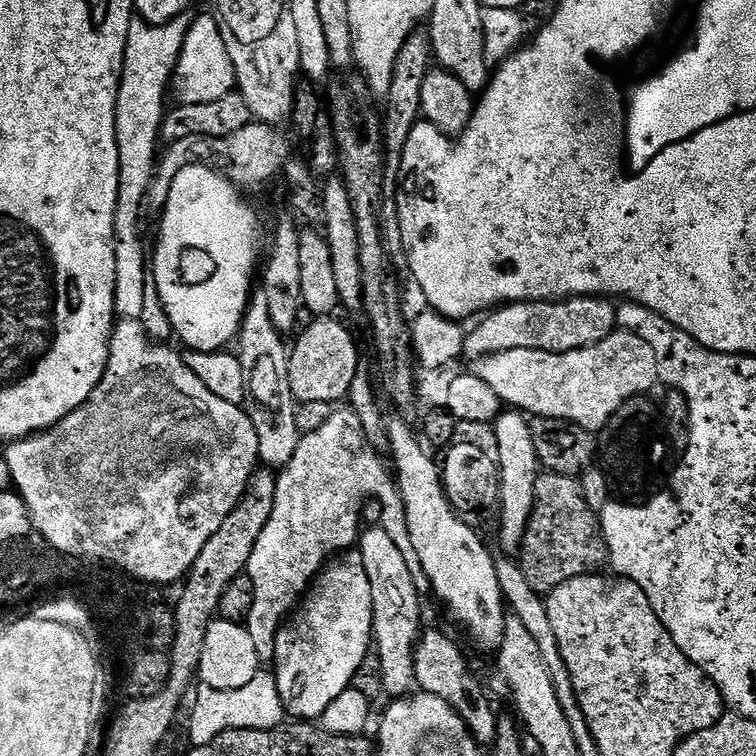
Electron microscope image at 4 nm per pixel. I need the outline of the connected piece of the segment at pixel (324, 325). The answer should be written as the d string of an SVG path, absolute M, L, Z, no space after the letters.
M332 316L313 319L312 325L295 337L296 348L291 349L290 390L301 405L332 404L335 400L343 401L350 390L350 382L354 382L354 374L362 371L360 364L360 348L352 337L352 332Z

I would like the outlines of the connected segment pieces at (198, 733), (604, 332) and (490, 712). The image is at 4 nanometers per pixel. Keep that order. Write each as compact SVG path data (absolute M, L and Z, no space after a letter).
M261 670L251 682L242 686L242 690L214 690L200 686L197 692L198 704L187 717L188 736L195 746L206 746L206 742L214 742L218 734L231 728L273 728L285 723L284 703L271 671Z
M569 296L567 300L523 300L517 304L505 303L489 311L476 329L464 337L464 356L470 358L487 358L497 352L506 350L546 350L547 352L569 352L582 350L602 342L614 331L616 326L617 305L611 299L602 296Z
M432 628L423 633L416 644L416 680L420 692L438 696L455 710L472 731L472 737L482 746L488 746L496 739L498 712L492 709L478 677L472 673L464 652L444 632Z

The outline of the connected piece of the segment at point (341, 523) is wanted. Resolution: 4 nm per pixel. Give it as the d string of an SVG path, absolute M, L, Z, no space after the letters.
M351 411L336 412L326 417L313 432L305 431L301 435L294 458L277 475L274 510L270 514L270 522L266 522L266 530L262 530L262 534L258 534L258 542L254 542L254 554L250 554L246 569L246 575L254 582L254 606L248 615L246 627L250 638L254 638L261 662L275 661L276 639L280 637L282 625L325 565L357 543L362 531L361 512L365 500L377 498L382 502L385 511L382 527L388 531L390 538L394 538L394 542L398 542L398 550L408 548L408 556L412 556L414 546L406 522L404 499L400 496L395 475L386 460L384 465L383 458L376 452L379 452L377 445L368 441L362 422L355 419Z

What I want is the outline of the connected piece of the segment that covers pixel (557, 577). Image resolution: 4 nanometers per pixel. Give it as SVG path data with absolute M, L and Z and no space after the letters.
M545 471L536 480L534 510L530 514L526 534L518 549L518 563L526 574L526 582L530 582L533 590L541 594L552 592L562 586L562 582L570 582L570 578L599 573L603 569L600 567L608 564L608 547L604 541L604 531L600 528L600 517L597 509L591 508L586 502L579 479Z

